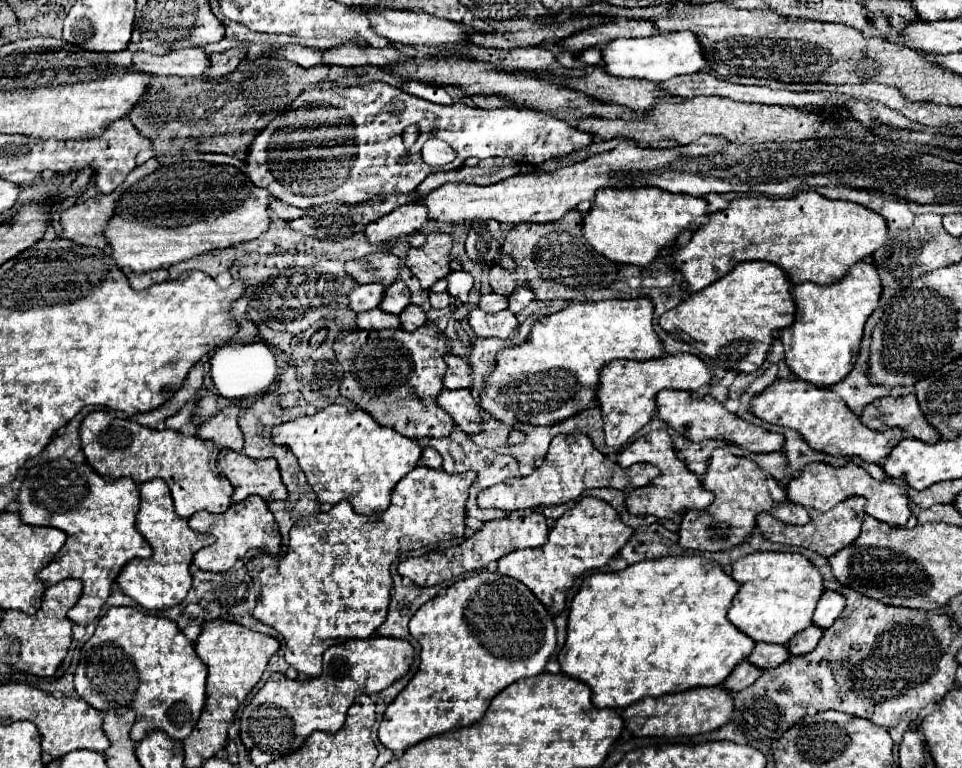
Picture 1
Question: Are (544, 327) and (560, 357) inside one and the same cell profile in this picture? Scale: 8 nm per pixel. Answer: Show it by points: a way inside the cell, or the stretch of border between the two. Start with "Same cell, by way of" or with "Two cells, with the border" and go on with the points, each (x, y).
Same cell, by way of (551, 344)

